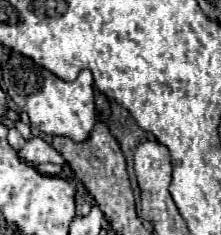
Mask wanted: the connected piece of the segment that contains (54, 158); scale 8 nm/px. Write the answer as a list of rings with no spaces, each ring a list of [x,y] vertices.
[[[34,136],[30,138],[22,148],[20,148],[20,156],[30,162],[32,166],[38,166],[38,164],[44,164],[44,162],[52,162],[52,164],[64,164],[64,158],[46,142],[42,140],[40,136]]]

